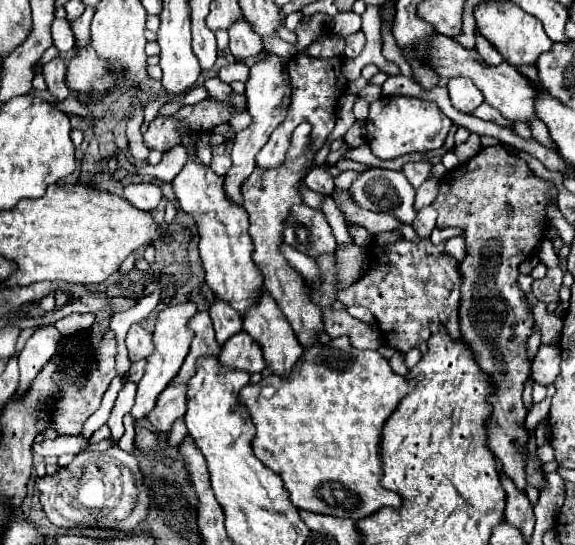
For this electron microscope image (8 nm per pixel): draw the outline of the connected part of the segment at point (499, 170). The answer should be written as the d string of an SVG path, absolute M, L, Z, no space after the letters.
M502 145L482 147L470 163L448 171L440 179L440 191L432 201L438 211L438 227L464 229L468 255L460 265L464 279L460 299L460 331L464 341L478 353L482 369L502 385L494 397L494 429L490 429L490 449L502 463L502 471L514 485L526 489L524 445L528 435L524 429L526 407L522 405L524 383L530 375L526 359L526 341L534 331L534 317L528 309L526 295L518 289L518 265L544 239L546 203L554 201L558 187L554 181L534 175L528 163L508 153Z

